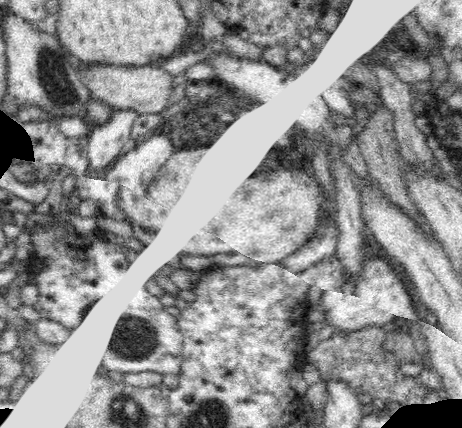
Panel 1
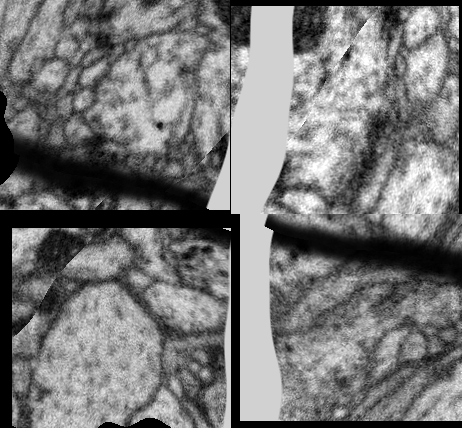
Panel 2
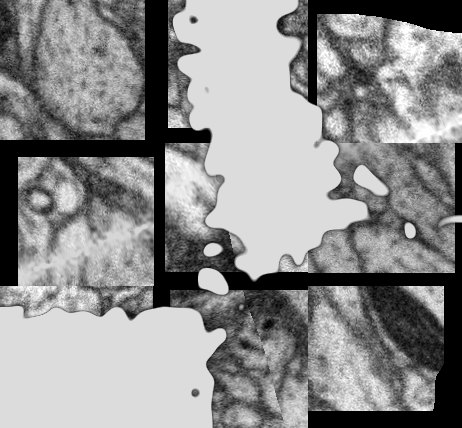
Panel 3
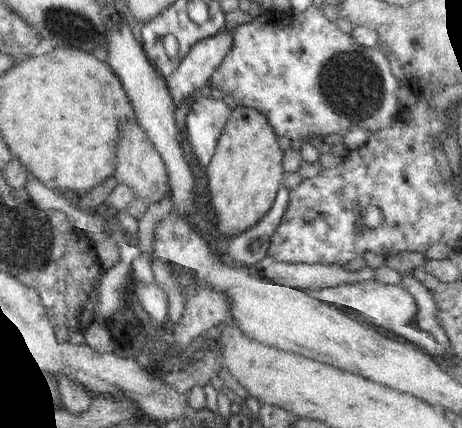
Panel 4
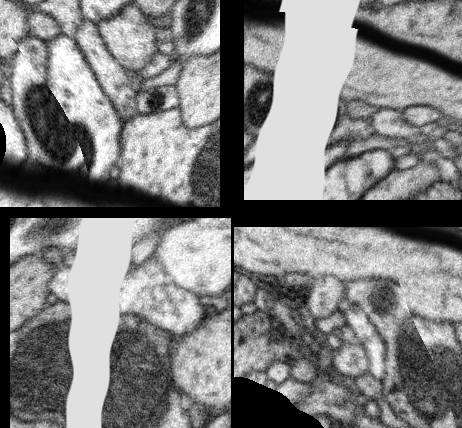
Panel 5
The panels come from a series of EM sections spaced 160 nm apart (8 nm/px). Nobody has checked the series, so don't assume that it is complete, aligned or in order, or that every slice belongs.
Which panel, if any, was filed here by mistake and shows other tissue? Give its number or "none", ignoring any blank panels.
5

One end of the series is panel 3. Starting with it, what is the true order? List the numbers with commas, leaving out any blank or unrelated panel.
3, 4, 1, 2

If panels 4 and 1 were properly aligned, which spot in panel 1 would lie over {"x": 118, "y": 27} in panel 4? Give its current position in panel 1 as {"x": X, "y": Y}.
{"x": 51, "y": 101}

